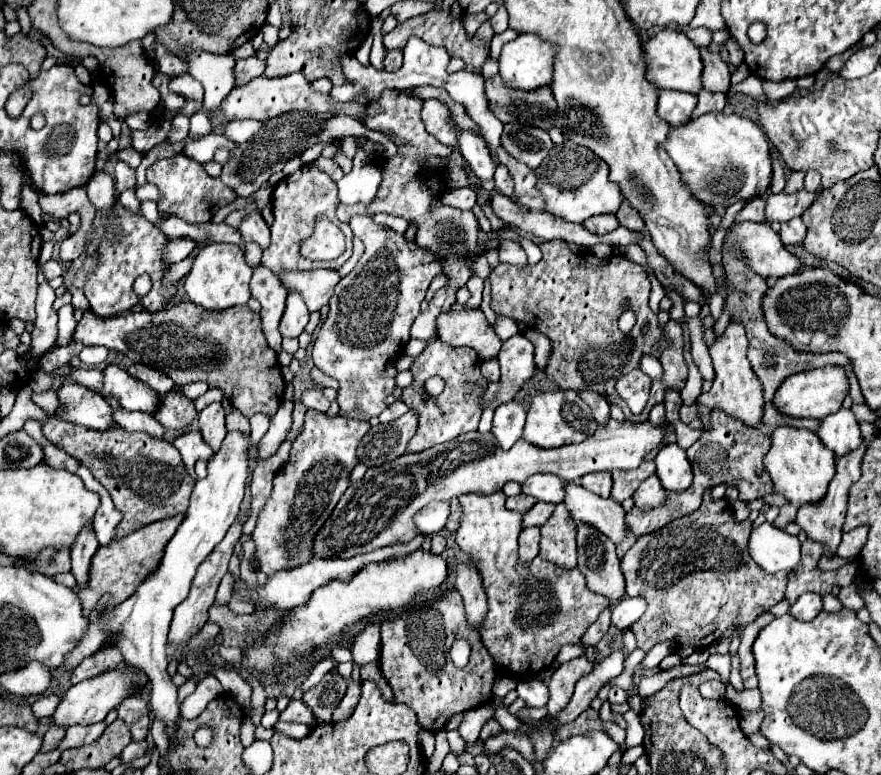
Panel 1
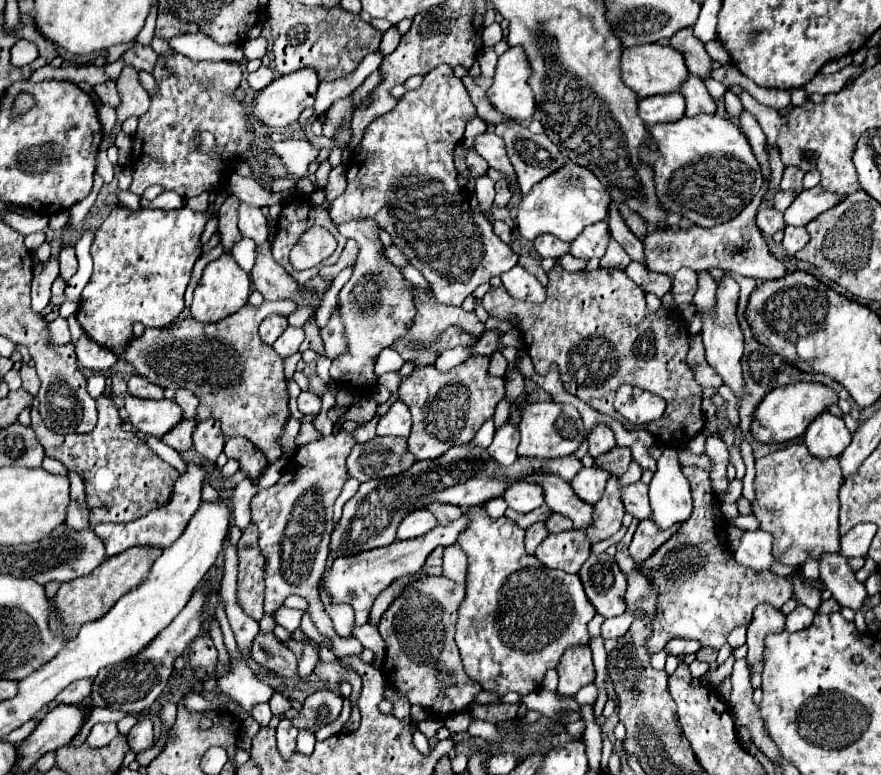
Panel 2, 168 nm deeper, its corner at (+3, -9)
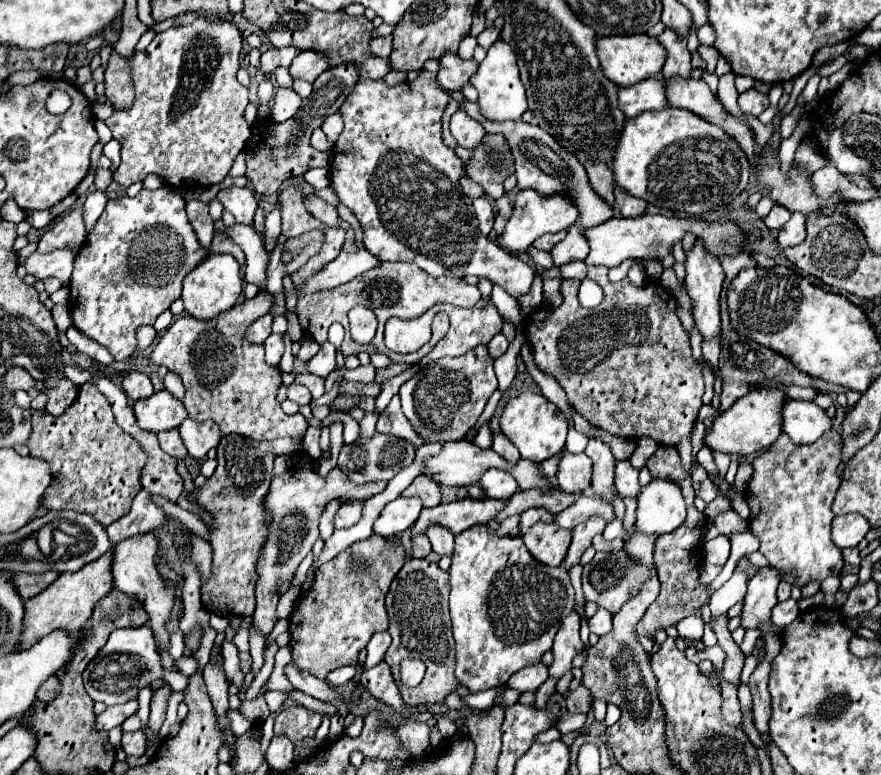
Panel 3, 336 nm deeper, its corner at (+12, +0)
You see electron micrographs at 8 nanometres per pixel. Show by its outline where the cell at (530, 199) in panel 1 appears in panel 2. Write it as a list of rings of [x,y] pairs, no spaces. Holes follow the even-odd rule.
[[[482,133],[474,137],[474,145],[472,149],[476,149],[476,153],[488,161],[488,165],[492,169],[502,171],[508,179],[514,175],[514,167],[506,155],[504,149],[504,141],[500,137],[496,137],[494,133]]]

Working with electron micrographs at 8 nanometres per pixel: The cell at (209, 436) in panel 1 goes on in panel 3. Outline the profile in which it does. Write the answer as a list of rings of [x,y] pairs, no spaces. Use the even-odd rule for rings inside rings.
[[[185,418],[183,424],[179,426],[179,432],[181,432],[181,438],[185,442],[187,452],[197,460],[205,458],[207,452],[211,448],[217,448],[217,444],[221,440],[221,430],[211,420],[197,422],[197,420]]]

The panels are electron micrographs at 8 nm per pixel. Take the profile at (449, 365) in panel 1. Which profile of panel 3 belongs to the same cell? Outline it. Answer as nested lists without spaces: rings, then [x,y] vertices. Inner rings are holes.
[[[485,346],[457,356],[439,358],[423,366],[411,380],[407,380],[401,390],[403,414],[413,424],[419,438],[425,442],[449,442],[461,440],[477,424],[489,396],[497,390],[497,378],[493,372],[493,360]]]

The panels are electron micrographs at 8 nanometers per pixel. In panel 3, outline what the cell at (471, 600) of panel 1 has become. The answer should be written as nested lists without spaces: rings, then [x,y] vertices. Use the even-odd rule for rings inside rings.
[[[433,526],[427,530],[427,538],[433,544],[433,552],[439,556],[453,556],[453,534],[449,530],[443,530],[441,526]]]

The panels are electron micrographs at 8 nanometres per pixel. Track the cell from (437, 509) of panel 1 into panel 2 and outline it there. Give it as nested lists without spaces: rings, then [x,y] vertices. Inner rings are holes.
[[[420,509],[420,511],[412,511],[408,513],[402,521],[400,521],[400,527],[398,527],[398,533],[396,533],[396,539],[414,539],[418,535],[424,535],[428,533],[432,527],[436,527],[438,521],[436,517],[426,511],[426,509]]]

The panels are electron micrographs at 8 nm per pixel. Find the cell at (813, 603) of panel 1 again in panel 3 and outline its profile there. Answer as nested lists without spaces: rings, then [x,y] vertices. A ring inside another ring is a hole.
[[[789,598],[789,600],[785,600],[785,602],[779,602],[779,604],[773,608],[771,620],[773,620],[775,626],[785,628],[785,626],[789,626],[797,616],[799,616],[799,604],[797,604],[797,600]]]

